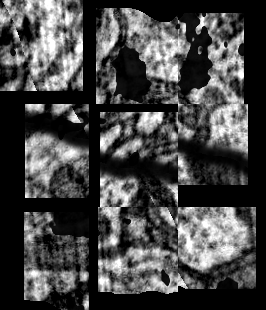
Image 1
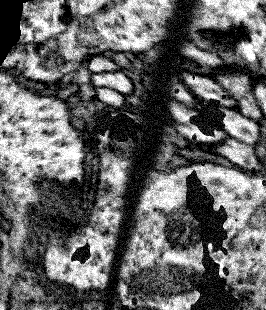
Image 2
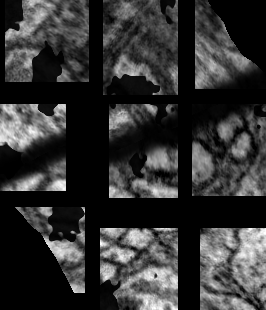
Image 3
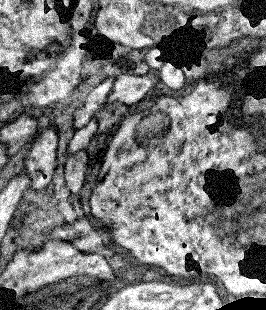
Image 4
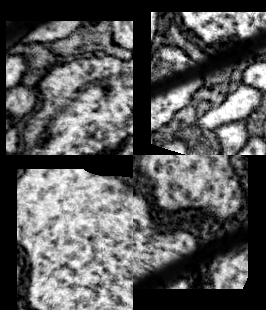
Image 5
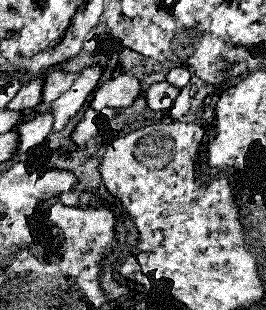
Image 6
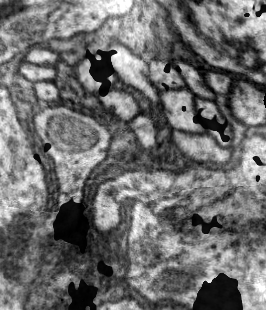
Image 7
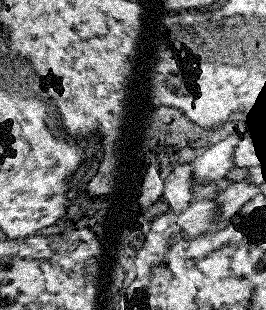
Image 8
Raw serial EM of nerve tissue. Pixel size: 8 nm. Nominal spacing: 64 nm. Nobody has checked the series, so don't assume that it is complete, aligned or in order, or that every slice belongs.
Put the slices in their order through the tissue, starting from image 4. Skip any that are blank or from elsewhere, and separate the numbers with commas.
4, 5, 8, 6, 1, 2, 3, 7

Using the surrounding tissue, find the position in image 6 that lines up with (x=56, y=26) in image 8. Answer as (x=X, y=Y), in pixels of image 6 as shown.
(x=221, y=271)

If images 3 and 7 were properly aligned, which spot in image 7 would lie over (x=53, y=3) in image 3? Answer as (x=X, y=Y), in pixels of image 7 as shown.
(x=105, y=306)

